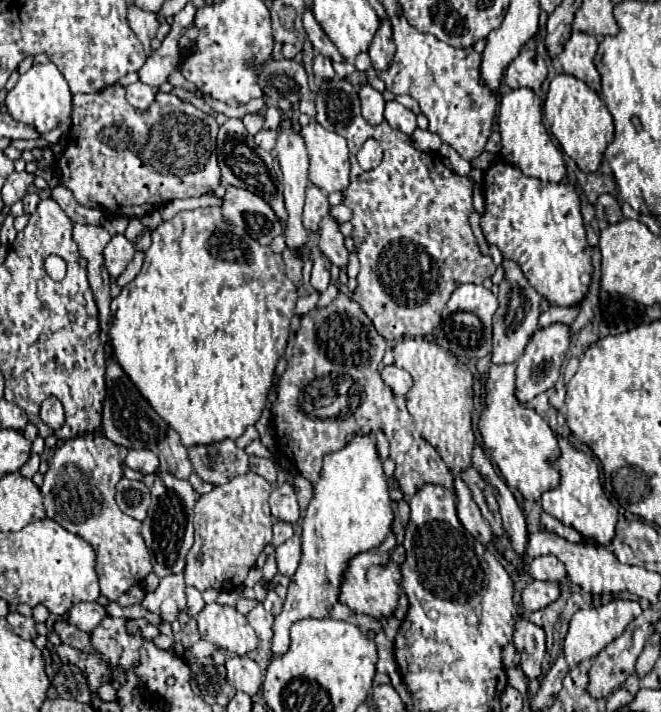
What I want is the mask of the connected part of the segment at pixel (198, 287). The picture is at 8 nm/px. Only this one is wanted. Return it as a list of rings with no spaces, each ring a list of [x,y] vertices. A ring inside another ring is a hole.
[[[219,206],[185,210],[185,212],[179,212],[173,220],[167,220],[165,224],[161,224],[153,230],[153,244],[145,252],[145,262],[143,262],[141,272],[111,301],[112,318],[109,326],[109,338],[113,344],[113,354],[115,354],[115,360],[119,362],[119,366],[125,370],[125,374],[137,386],[141,396],[181,436],[181,444],[185,448],[199,446],[199,444],[213,444],[213,442],[221,442],[225,438],[235,440],[245,432],[247,426],[251,426],[259,420],[259,416],[265,408],[275,366],[277,366],[279,358],[283,356],[283,350],[285,350],[285,344],[289,338],[289,328],[291,328],[291,318],[293,318],[297,298],[299,298],[297,286],[285,276],[285,264],[281,260],[281,254],[275,254],[269,246],[261,246],[245,230],[239,230],[233,224],[227,224],[221,216]]]

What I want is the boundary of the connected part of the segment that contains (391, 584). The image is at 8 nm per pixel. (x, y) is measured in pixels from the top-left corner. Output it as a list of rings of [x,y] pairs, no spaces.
[[[363,552],[357,554],[351,562],[349,568],[345,570],[345,582],[341,584],[341,596],[339,602],[347,604],[351,610],[381,618],[381,616],[391,616],[399,604],[399,594],[401,594],[401,568],[395,564],[389,554],[375,554],[375,552]]]

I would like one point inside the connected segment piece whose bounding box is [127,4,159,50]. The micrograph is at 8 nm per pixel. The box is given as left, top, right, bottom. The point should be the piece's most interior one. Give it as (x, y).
(144, 24)

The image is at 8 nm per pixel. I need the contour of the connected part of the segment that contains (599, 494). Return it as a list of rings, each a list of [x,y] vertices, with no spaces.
[[[559,438],[561,456],[555,462],[555,468],[561,472],[561,484],[555,490],[549,490],[541,498],[541,506],[545,512],[561,520],[565,526],[575,528],[585,540],[595,540],[597,544],[609,544],[615,536],[615,526],[619,520],[617,508],[609,502],[609,498],[603,492],[601,480],[599,480],[599,468],[593,456],[575,450],[565,438]]]

